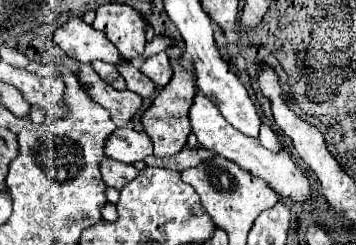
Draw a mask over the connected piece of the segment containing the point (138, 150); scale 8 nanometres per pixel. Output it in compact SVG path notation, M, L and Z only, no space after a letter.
M117 128L107 138L105 154L119 162L133 164L133 162L145 160L145 156L153 154L153 144L145 132L137 132L133 128Z

